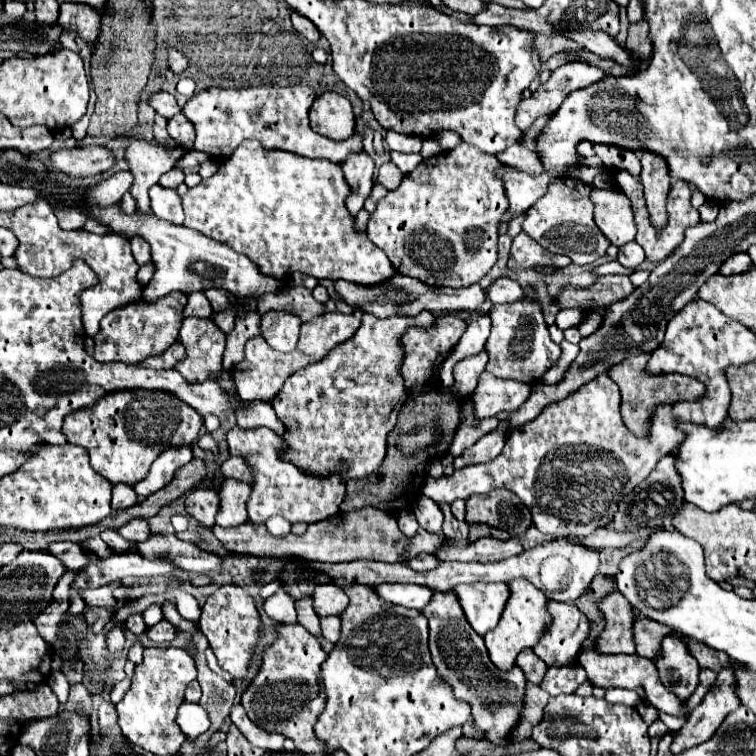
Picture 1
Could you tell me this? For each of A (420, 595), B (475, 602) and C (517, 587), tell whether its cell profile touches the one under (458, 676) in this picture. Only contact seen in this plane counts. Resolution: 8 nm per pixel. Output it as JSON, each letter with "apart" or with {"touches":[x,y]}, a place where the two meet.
{"A":{"touches":[429,601]},"B":{"touches":[465,615]},"C":{"touches":[491,659]}}

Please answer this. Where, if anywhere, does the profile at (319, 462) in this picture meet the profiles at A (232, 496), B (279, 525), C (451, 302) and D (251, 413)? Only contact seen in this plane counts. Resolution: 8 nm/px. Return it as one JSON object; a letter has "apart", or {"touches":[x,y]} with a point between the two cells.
{"A":"apart","B":"apart","C":{"touches":[400,315]},"D":{"touches":[279,419]}}

